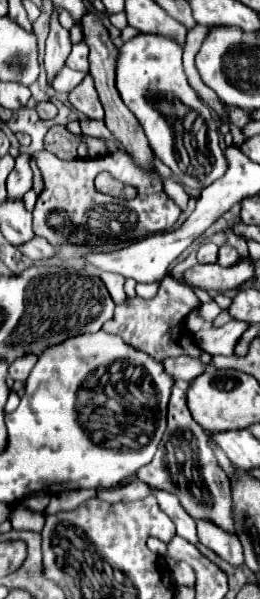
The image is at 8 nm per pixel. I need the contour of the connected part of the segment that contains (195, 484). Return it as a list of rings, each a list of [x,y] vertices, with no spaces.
[[[177,384],[171,390],[169,412],[167,412],[167,430],[159,442],[157,454],[151,464],[139,468],[137,478],[145,482],[151,490],[167,490],[175,494],[193,520],[209,520],[225,532],[235,534],[233,528],[233,500],[231,500],[231,480],[221,470],[213,450],[209,448],[207,432],[193,420],[185,390]]]

